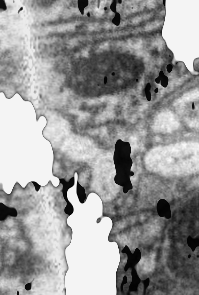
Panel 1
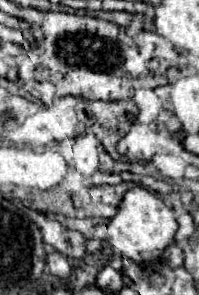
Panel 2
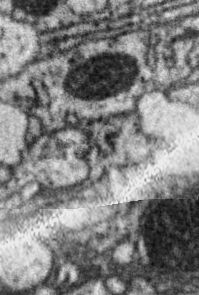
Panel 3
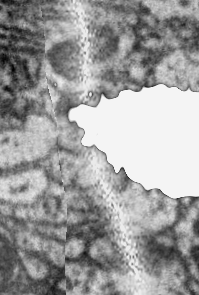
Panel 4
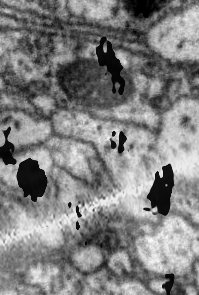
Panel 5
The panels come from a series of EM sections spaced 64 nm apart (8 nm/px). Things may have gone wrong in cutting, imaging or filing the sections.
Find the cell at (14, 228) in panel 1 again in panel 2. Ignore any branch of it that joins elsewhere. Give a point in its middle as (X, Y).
(186, 227)

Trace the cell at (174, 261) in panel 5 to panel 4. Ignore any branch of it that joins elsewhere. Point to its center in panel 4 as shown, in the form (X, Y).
(146, 207)

